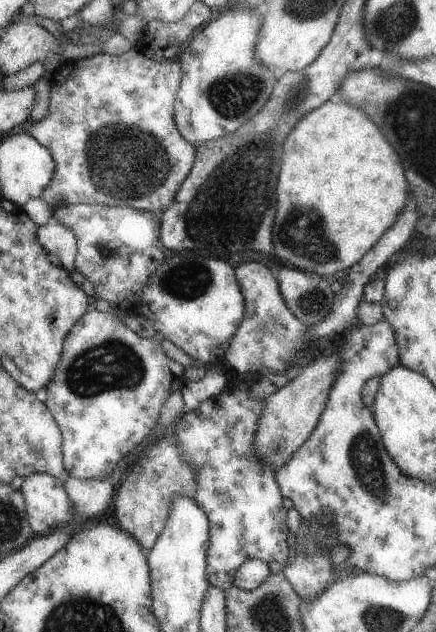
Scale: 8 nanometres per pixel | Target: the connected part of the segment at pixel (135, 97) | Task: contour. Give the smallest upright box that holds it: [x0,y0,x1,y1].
[26,48,196,212]

